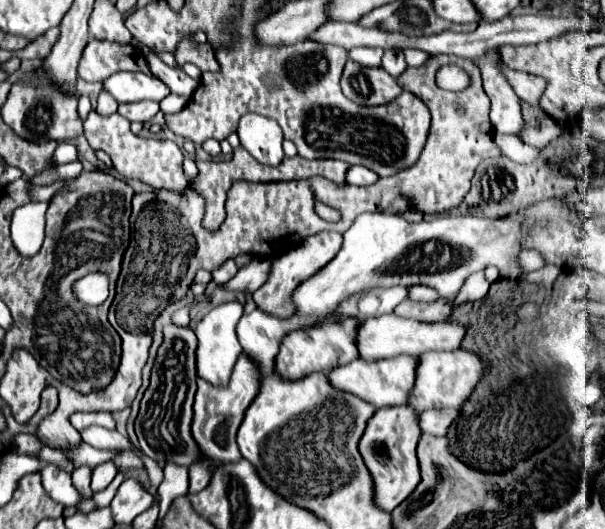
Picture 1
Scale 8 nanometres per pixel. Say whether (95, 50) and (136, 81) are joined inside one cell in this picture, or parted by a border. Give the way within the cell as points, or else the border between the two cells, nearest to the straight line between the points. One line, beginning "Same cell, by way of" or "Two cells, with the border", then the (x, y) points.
Two cells, with the border (103, 83), (106, 80), (108, 80), (108, 78), (111, 78), (114, 74), (123, 71), (143, 72), (144, 74), (151, 75)

